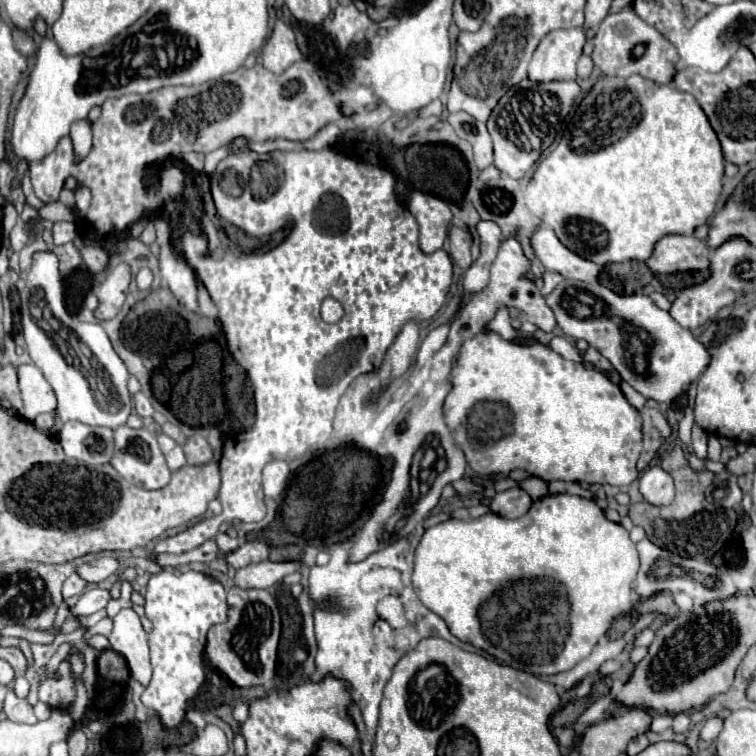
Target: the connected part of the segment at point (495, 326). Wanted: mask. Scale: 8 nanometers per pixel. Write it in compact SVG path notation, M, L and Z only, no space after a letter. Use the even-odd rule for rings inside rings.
M500 308L500 310L496 312L496 316L488 322L486 328L492 330L492 332L496 332L496 334L500 334L500 336L506 338L506 340L516 340L516 336L520 336L520 332L516 332L516 330L512 328L506 308Z

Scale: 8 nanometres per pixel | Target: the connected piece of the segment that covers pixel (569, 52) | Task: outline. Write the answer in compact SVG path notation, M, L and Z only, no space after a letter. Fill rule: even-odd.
M582 28L554 30L542 38L532 62L528 78L534 82L576 80L576 62L582 54L586 34Z

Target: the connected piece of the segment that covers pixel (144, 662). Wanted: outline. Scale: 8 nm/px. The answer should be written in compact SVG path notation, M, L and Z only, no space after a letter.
M130 608L120 610L112 620L114 630L108 638L112 650L120 652L126 658L132 678L146 686L152 678L152 664L148 650L148 634L142 628L140 616Z

